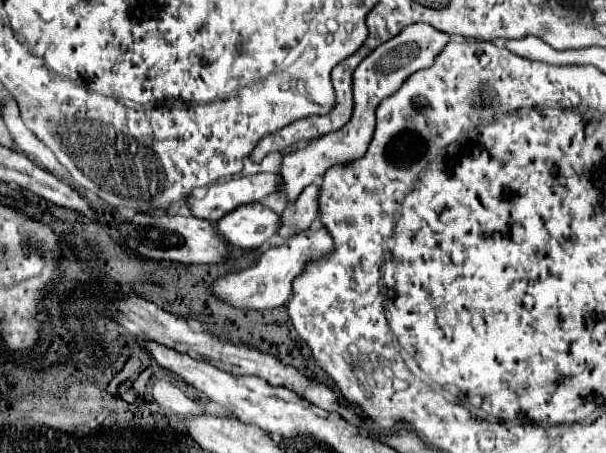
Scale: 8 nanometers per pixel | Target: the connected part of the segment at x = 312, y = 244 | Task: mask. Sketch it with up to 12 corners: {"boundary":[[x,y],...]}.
{"boundary":[[310,227],[260,261],[218,279],[212,293],[248,309],[292,295],[308,263],[332,253],[328,229]]}

